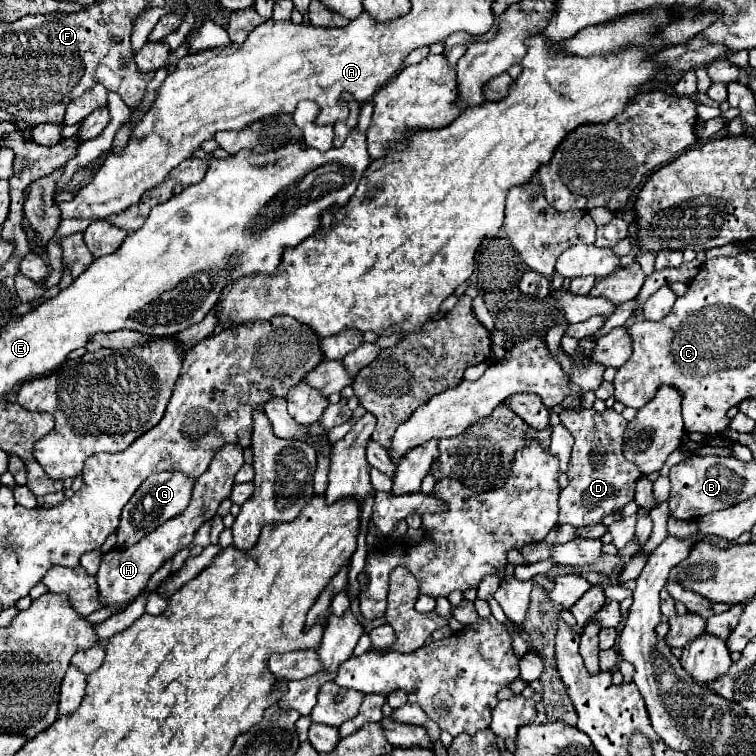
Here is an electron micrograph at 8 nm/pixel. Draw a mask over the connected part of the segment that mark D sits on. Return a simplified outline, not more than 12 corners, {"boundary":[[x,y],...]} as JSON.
{"boundary":[[567,408],[575,438],[559,524],[599,524],[635,498],[613,408]]}

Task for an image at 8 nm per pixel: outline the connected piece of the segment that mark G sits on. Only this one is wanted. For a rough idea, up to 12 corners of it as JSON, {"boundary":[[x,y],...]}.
{"boundary":[[149,476],[121,512],[117,546],[129,548],[181,514],[195,480]]}

